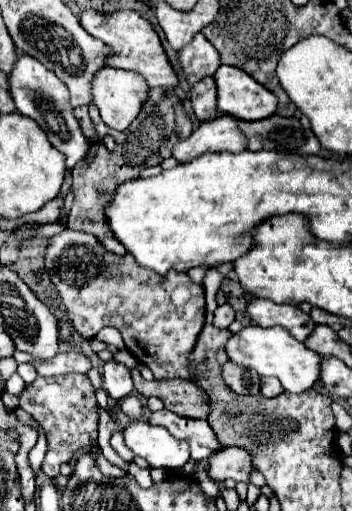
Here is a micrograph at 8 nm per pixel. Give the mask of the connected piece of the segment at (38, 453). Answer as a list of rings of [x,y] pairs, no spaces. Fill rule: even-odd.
[[[39,429],[39,441],[37,441],[37,445],[31,449],[31,453],[29,453],[29,463],[31,463],[31,469],[33,469],[35,475],[41,471],[43,457],[45,457],[45,449],[47,449],[45,433],[43,433],[43,429]]]

